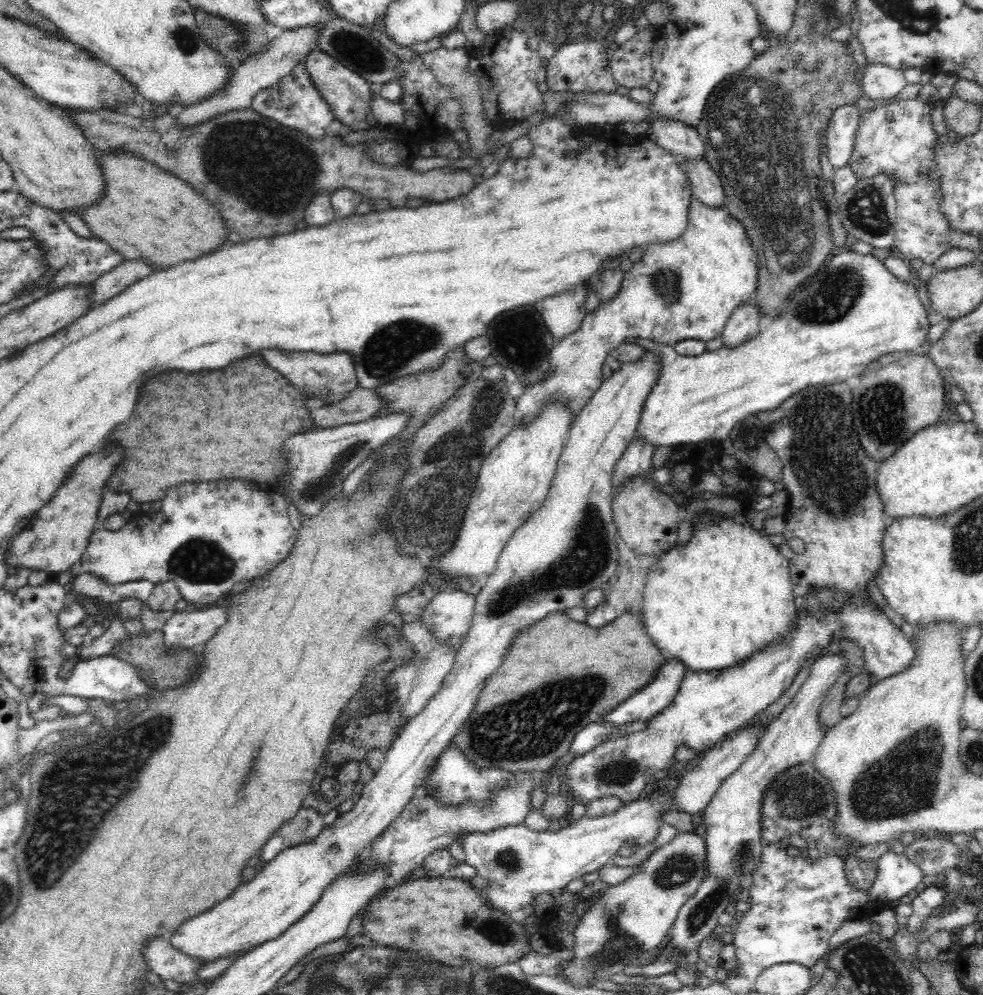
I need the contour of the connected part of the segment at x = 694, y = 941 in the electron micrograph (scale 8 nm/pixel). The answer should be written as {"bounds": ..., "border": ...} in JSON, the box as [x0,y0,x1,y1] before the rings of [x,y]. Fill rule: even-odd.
{"bounds":[664,654,847,958],"border":[[[826,654],[822,655],[810,667],[808,678],[799,688],[790,702],[778,718],[772,721],[772,724],[763,732],[754,748],[754,752],[748,756],[746,762],[740,765],[736,772],[732,772],[726,780],[722,781],[719,789],[714,793],[711,801],[703,810],[703,823],[706,826],[706,833],[703,835],[706,843],[706,876],[698,885],[696,892],[679,908],[675,921],[671,924],[670,930],[664,940],[664,945],[670,946],[678,956],[689,958],[688,954],[692,950],[696,950],[696,946],[708,938],[713,933],[714,927],[718,924],[718,916],[725,912],[726,906],[733,900],[736,900],[740,893],[740,878],[742,874],[752,874],[758,869],[762,859],[762,848],[766,846],[766,842],[762,842],[762,798],[764,792],[768,788],[768,784],[776,780],[776,776],[780,776],[782,772],[790,770],[792,766],[798,766],[813,760],[814,753],[826,733],[826,727],[822,727],[818,723],[818,712],[824,697],[828,694],[828,690],[832,688],[832,684],[836,684],[836,680],[842,674],[842,668],[846,665],[847,660],[843,654]]]}

